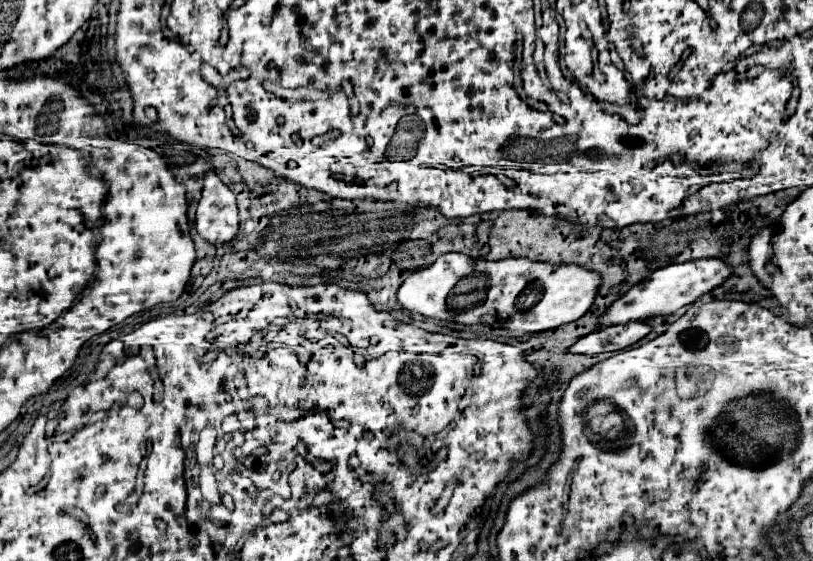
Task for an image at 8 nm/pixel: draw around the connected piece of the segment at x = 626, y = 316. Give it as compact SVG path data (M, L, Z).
M699 258L699 260L689 260L683 264L669 264L665 268L655 270L647 280L639 282L623 298L613 302L609 310L601 316L601 326L627 324L631 320L647 320L651 316L673 314L679 308L693 304L695 300L699 300L703 294L711 292L713 288L721 286L731 274L733 274L733 268L721 258Z

